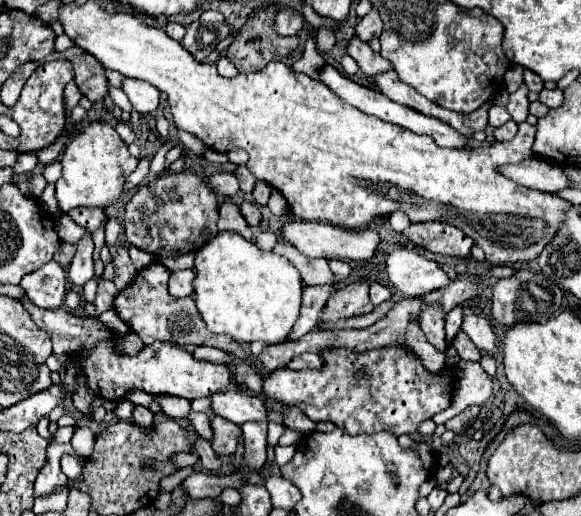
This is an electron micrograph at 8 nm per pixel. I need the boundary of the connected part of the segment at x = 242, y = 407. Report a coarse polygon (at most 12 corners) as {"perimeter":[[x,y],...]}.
{"perimeter":[[240,390],[210,396],[210,410],[234,424],[266,420],[258,396]]}

